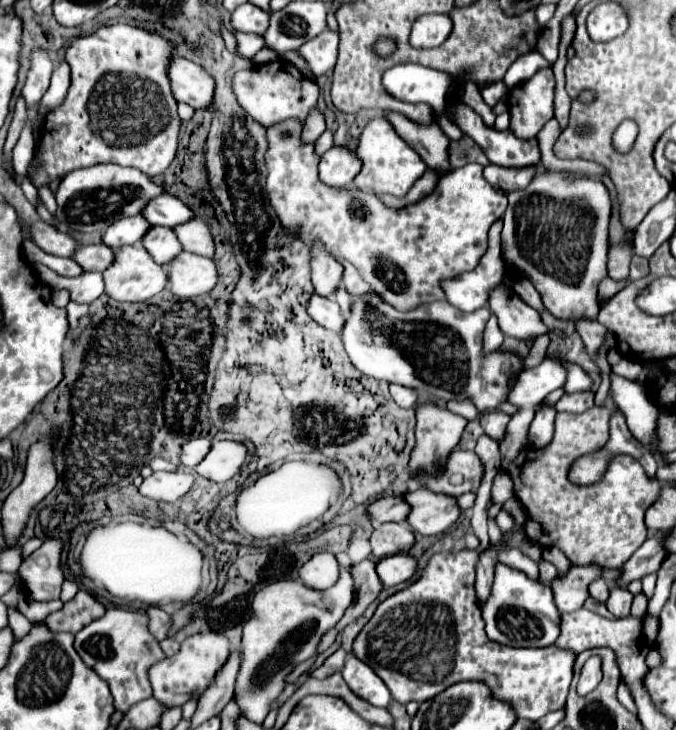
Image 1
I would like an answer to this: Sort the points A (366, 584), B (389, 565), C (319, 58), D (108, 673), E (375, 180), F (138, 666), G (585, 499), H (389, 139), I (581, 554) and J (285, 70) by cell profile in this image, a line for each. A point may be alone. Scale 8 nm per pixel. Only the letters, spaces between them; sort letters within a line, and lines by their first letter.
A
B
C
D F
E H
G I
J

